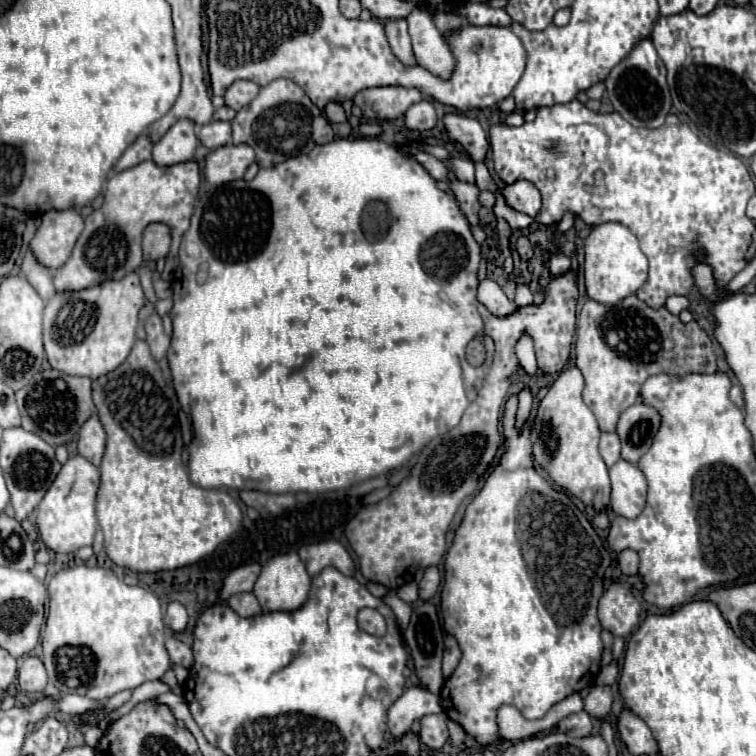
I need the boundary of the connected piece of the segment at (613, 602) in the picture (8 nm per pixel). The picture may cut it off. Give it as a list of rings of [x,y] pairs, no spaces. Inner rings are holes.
[[[611,584],[599,600],[599,614],[597,616],[599,616],[603,630],[609,630],[613,636],[625,638],[631,635],[633,628],[637,626],[639,612],[641,612],[641,604],[633,596],[633,592],[627,590],[623,584]]]

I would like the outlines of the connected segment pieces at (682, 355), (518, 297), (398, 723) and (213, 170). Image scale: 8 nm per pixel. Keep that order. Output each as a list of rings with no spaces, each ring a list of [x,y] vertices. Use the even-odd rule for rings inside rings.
[[[635,294],[613,306],[587,300],[577,316],[575,354],[577,368],[585,378],[583,402],[595,414],[601,432],[615,432],[619,414],[637,402],[639,388],[649,376],[663,372],[713,374],[717,370],[711,338],[695,320],[683,324],[667,308],[651,310]]]
[[[517,286],[517,292],[515,292],[515,306],[521,308],[521,306],[529,306],[533,302],[533,292],[529,286]]]
[[[423,686],[407,688],[401,698],[389,708],[389,732],[393,736],[403,736],[417,718],[425,714],[439,714],[441,702],[439,696],[431,694]]]
[[[227,144],[207,154],[205,180],[209,184],[225,184],[243,178],[247,166],[255,160],[255,152],[247,144]]]

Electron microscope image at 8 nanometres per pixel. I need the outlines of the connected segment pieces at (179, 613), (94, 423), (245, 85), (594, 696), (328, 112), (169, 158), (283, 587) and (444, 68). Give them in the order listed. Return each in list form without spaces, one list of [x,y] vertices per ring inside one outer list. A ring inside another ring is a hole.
[[[171,602],[167,606],[167,614],[165,614],[165,624],[175,630],[175,632],[181,632],[185,630],[187,626],[187,610],[181,602]]]
[[[95,414],[81,426],[77,450],[91,464],[95,464],[95,466],[101,464],[101,458],[105,452],[105,430],[103,430],[103,426]]]
[[[237,80],[225,92],[225,104],[233,110],[241,110],[243,106],[247,106],[255,98],[255,94],[259,94],[259,86],[255,86],[255,82]]]
[[[595,686],[585,698],[585,712],[595,718],[605,718],[611,710],[613,694],[609,686]]]
[[[329,102],[329,104],[325,106],[325,116],[327,116],[331,122],[345,122],[345,120],[347,120],[343,106],[337,104],[337,102]]]
[[[179,120],[153,146],[153,162],[157,166],[173,166],[173,164],[189,162],[193,158],[195,148],[197,148],[195,124],[187,120]]]
[[[297,552],[277,554],[267,560],[253,586],[261,608],[265,612],[291,612],[305,604],[311,576],[305,572]]]
[[[413,8],[405,20],[409,24],[409,36],[417,62],[431,74],[449,78],[455,60],[443,40],[443,34],[433,22],[433,16],[423,8]]]

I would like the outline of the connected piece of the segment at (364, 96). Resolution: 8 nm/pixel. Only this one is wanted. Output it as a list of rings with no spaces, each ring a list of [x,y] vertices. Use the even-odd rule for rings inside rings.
[[[401,86],[367,88],[355,94],[353,98],[353,102],[363,110],[365,118],[377,120],[395,120],[403,116],[407,108],[419,100],[423,100],[423,94],[417,88],[401,88]]]

